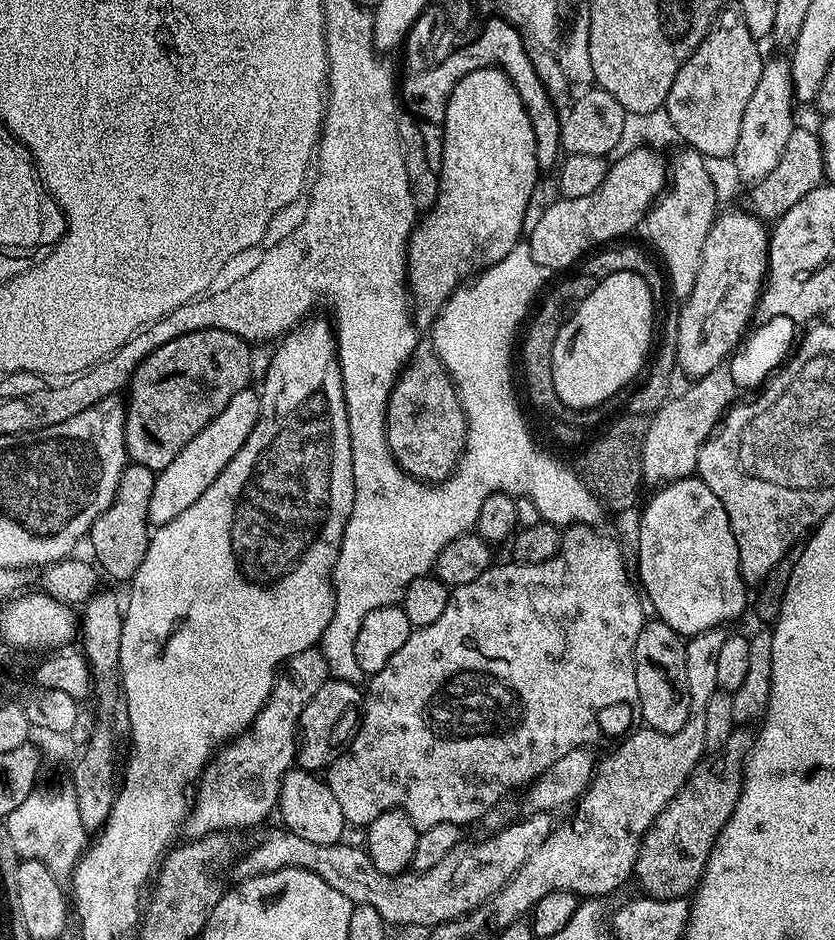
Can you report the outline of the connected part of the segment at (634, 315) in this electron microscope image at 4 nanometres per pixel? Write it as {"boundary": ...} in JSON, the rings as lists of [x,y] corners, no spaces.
{"boundary":[[[633,272],[610,274],[605,280],[593,283],[587,289],[584,299],[571,309],[572,317],[569,320],[567,317],[561,323],[558,338],[554,338],[554,390],[569,410],[599,409],[599,404],[604,404],[611,396],[618,395],[636,375],[641,375],[653,347],[652,323],[656,320],[656,303],[650,294],[650,286],[646,286],[646,282]]]}

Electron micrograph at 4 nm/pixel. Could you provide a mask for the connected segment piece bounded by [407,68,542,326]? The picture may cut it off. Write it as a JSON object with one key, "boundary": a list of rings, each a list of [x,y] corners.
{"boundary":[[[479,68],[470,74],[466,74],[466,78],[462,78],[462,82],[458,82],[458,86],[454,86],[454,90],[446,102],[442,135],[444,151],[440,163],[438,198],[434,202],[434,206],[427,209],[417,219],[416,227],[412,230],[412,237],[408,239],[407,285],[410,293],[410,304],[414,309],[414,320],[420,326],[423,326],[423,324],[425,326],[431,325],[439,316],[440,311],[443,310],[445,302],[451,298],[452,293],[457,288],[461,287],[469,278],[483,272],[484,269],[502,262],[502,258],[506,258],[506,254],[510,254],[510,250],[514,250],[514,246],[521,243],[522,233],[525,231],[524,219],[528,216],[528,203],[531,202],[532,195],[536,192],[536,175],[541,175],[542,172],[538,166],[538,158],[534,158],[534,126],[530,126],[530,114],[526,114],[526,106],[522,106],[522,98],[518,98],[518,90],[514,90],[510,78],[501,68]]]}

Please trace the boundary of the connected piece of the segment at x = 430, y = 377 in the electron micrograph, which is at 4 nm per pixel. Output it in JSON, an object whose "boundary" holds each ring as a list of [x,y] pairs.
{"boundary":[[[424,338],[417,343],[412,359],[398,375],[388,399],[385,428],[389,450],[396,464],[409,476],[428,484],[440,484],[455,471],[456,464],[464,451],[467,420],[456,385],[436,355],[431,339]]]}

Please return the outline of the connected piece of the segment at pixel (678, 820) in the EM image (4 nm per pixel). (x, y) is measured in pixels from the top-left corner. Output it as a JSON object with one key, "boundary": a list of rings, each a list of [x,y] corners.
{"boundary":[[[743,726],[733,728],[730,738],[726,738],[726,742],[721,748],[709,751],[704,759],[696,763],[683,787],[652,823],[638,850],[634,873],[635,883],[640,883],[639,891],[643,895],[653,896],[659,900],[683,899],[700,883],[700,879],[704,875],[705,864],[716,844],[717,834],[724,829],[725,822],[732,817],[734,806],[740,801],[744,785],[744,762],[752,753],[753,739],[753,733],[751,731],[748,733]]]}

